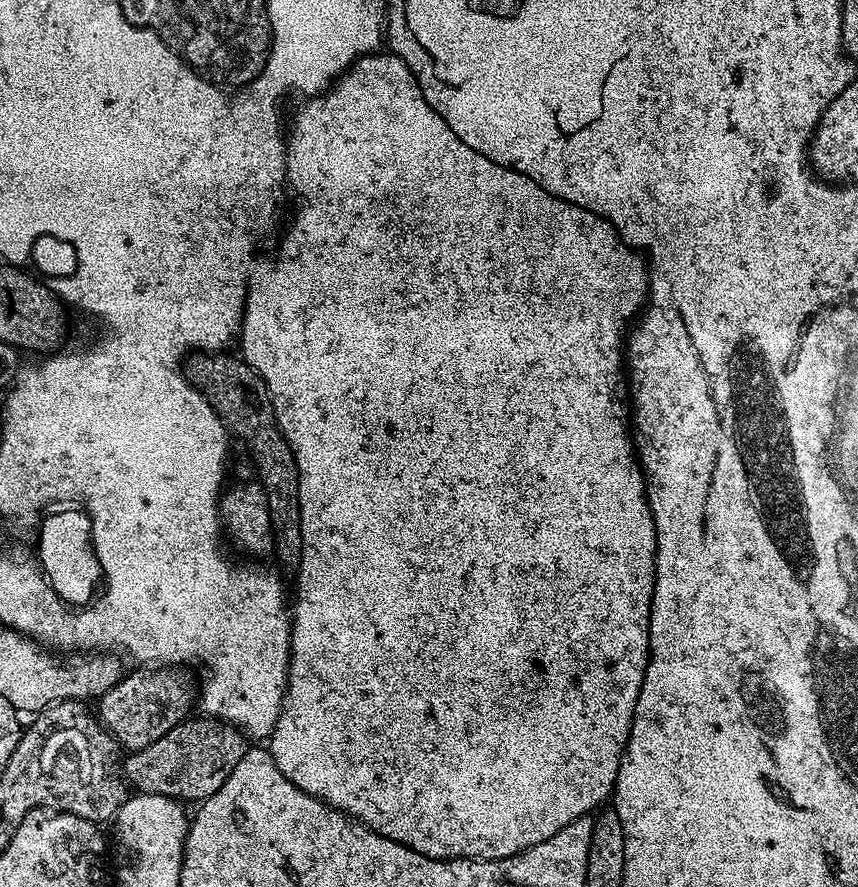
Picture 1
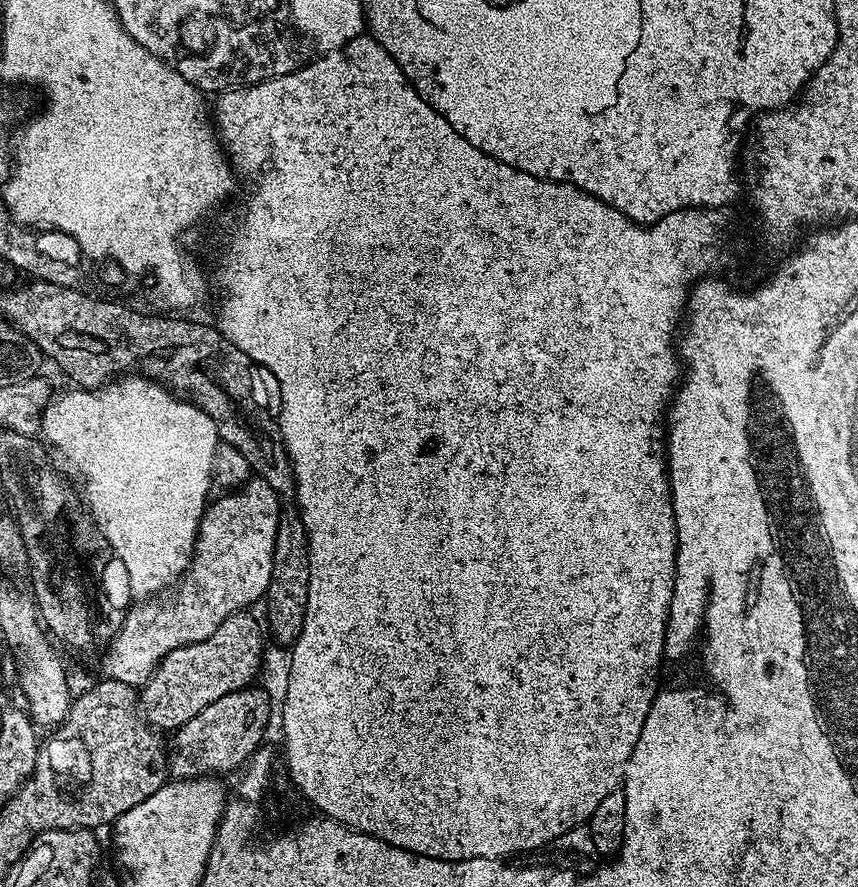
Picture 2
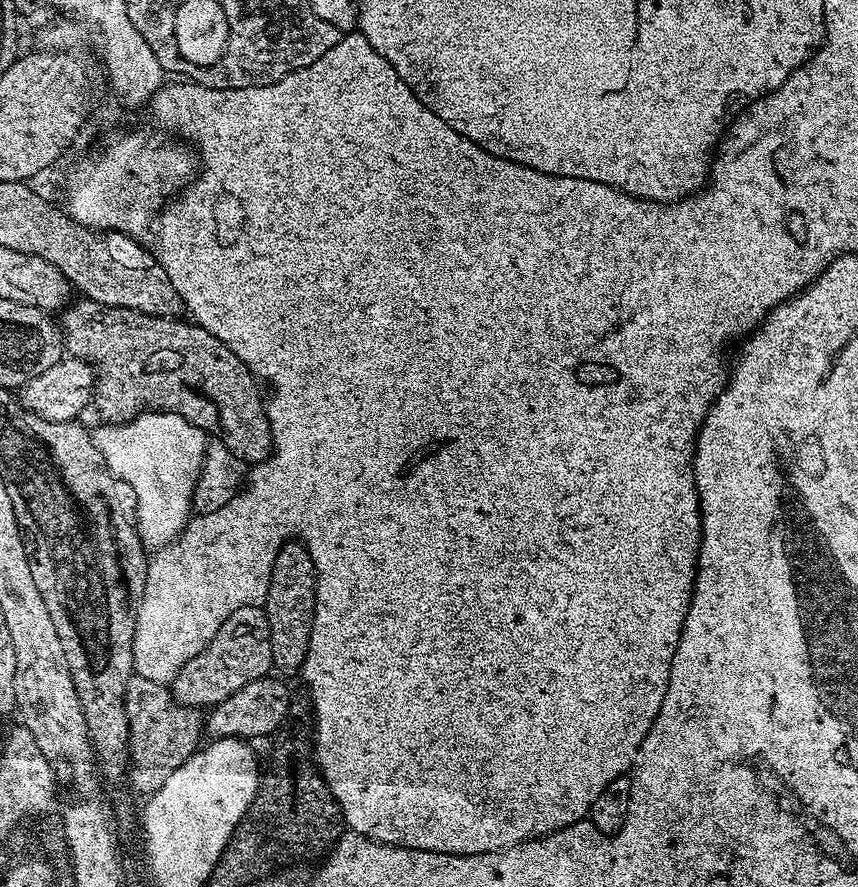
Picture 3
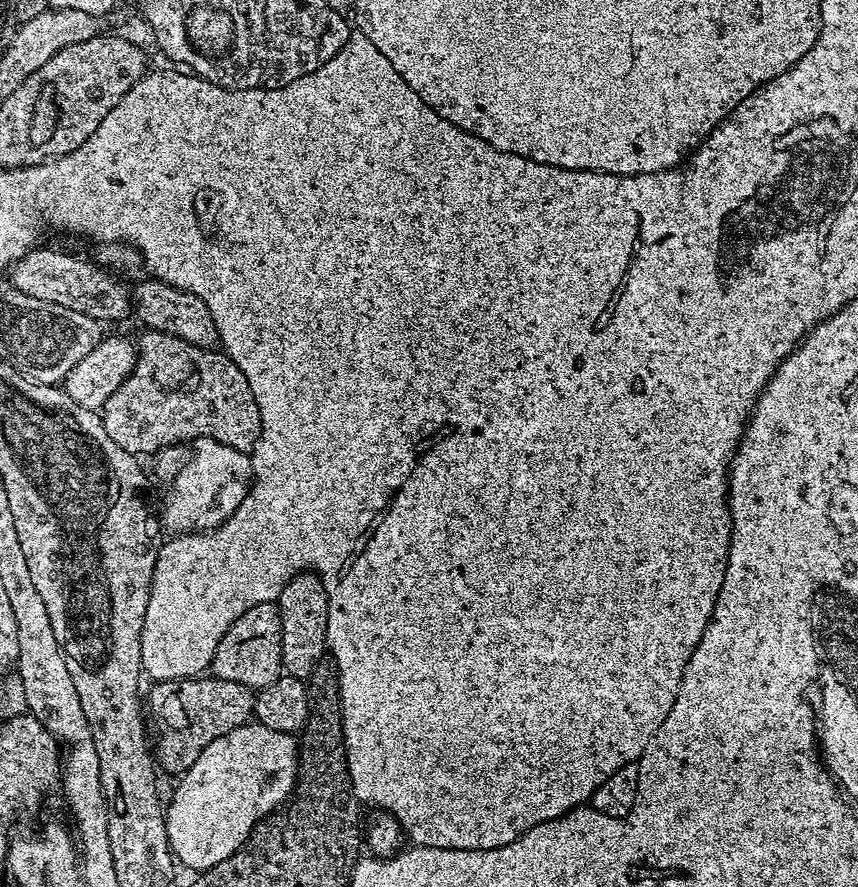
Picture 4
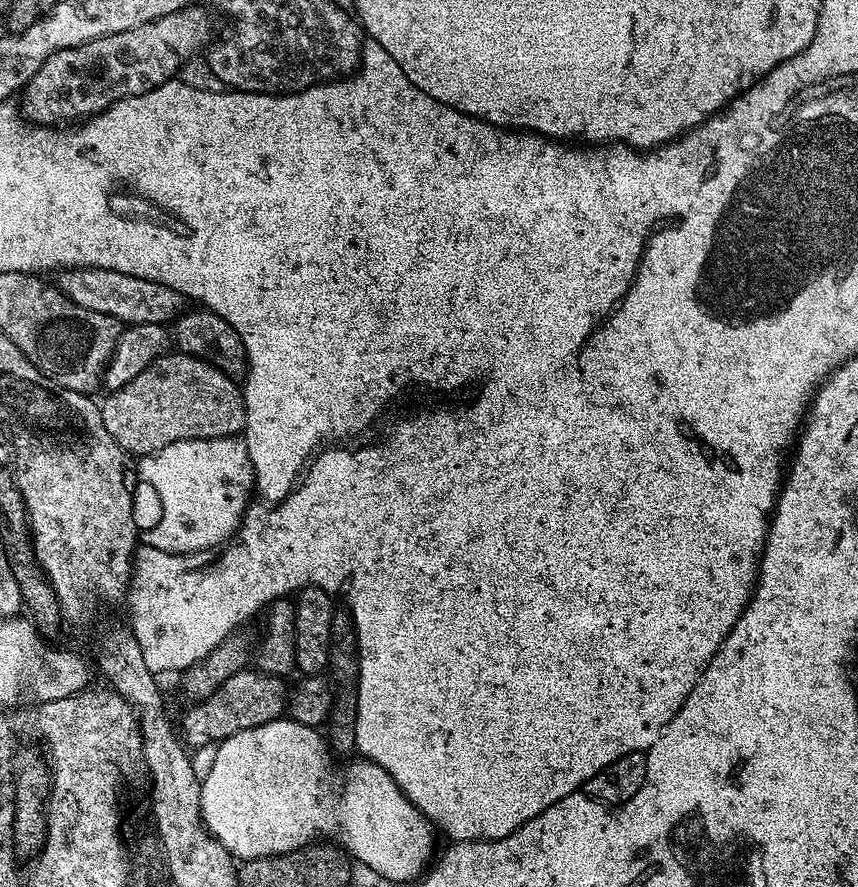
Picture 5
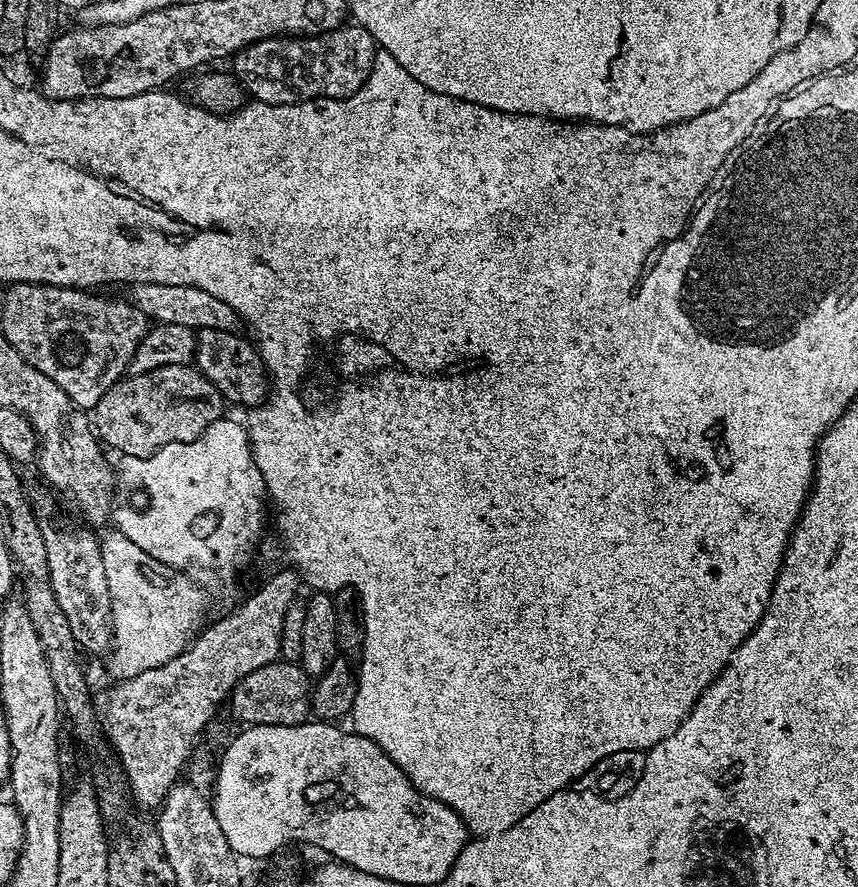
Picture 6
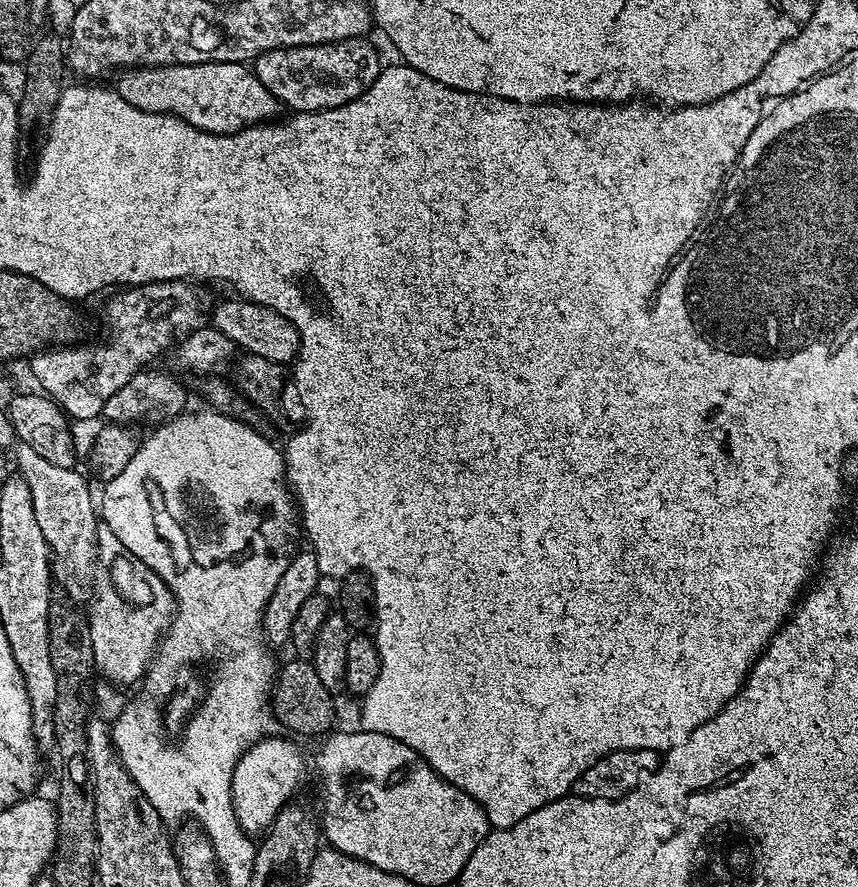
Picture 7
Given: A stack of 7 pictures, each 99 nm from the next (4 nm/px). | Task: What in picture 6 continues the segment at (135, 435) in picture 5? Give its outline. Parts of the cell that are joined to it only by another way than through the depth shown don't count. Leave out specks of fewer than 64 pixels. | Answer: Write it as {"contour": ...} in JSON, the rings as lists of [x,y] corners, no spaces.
{"contour":[[[175,364],[141,376],[125,375],[102,394],[94,409],[94,424],[109,449],[117,448],[131,458],[143,458],[153,456],[162,446],[195,440],[225,415],[224,408],[224,396],[199,368]]]}

